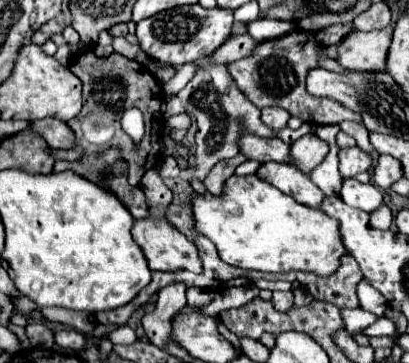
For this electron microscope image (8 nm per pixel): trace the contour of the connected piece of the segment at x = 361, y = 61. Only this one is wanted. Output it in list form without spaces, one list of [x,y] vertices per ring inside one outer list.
[[[393,26],[375,32],[353,30],[339,44],[339,64],[347,70],[385,72],[391,38],[393,38]]]

